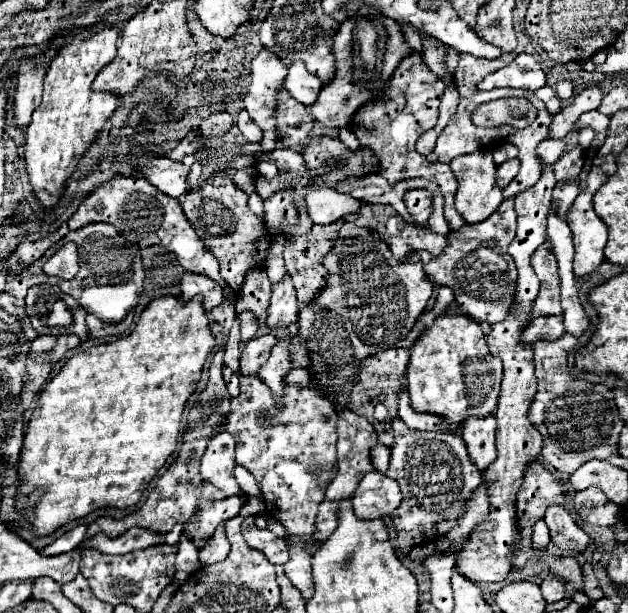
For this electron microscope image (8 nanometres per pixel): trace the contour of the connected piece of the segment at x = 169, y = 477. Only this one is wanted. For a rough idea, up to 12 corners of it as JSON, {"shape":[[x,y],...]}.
{"shape":[[200,457],[176,459],[156,481],[140,511],[100,517],[86,539],[110,539],[130,527],[168,533],[194,515],[212,485]]}

